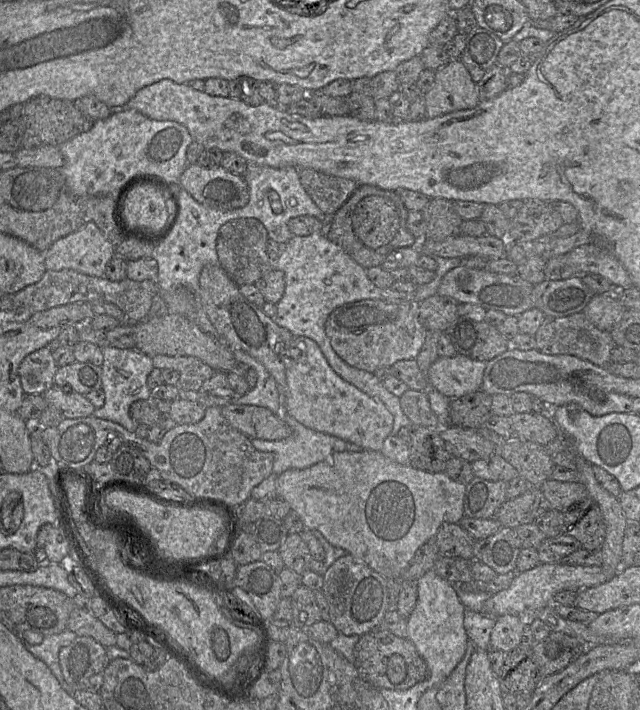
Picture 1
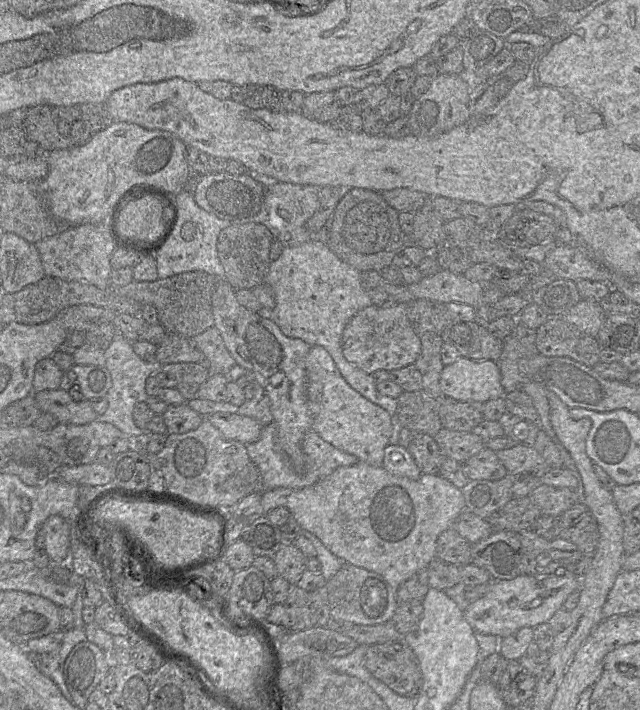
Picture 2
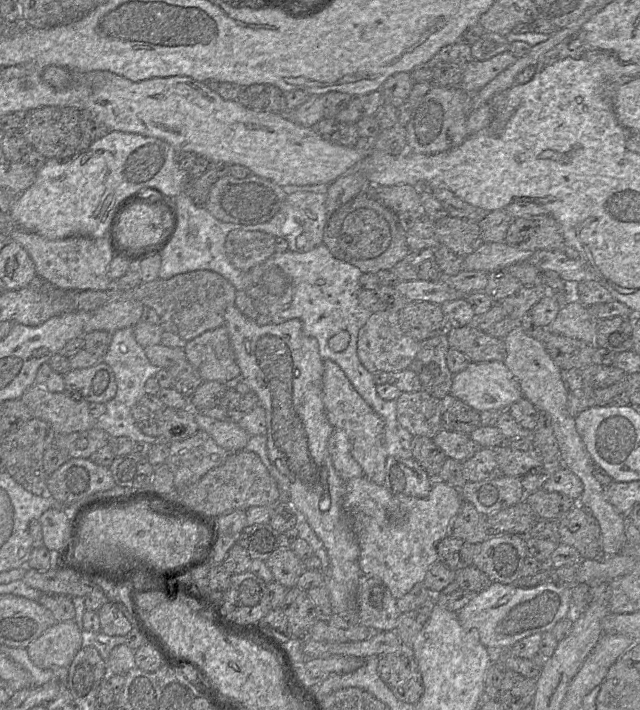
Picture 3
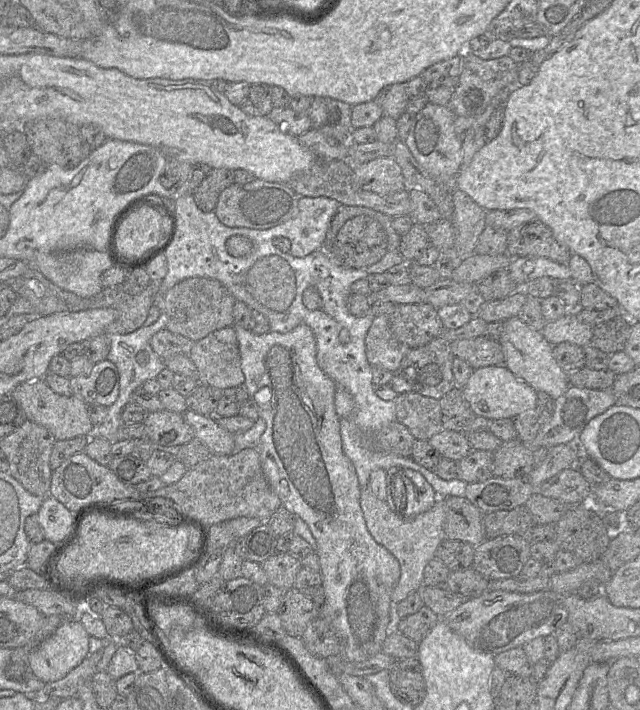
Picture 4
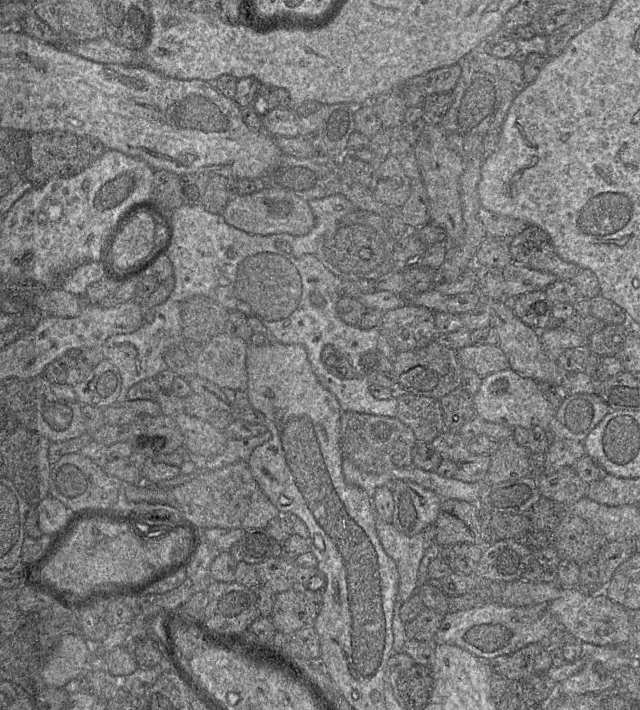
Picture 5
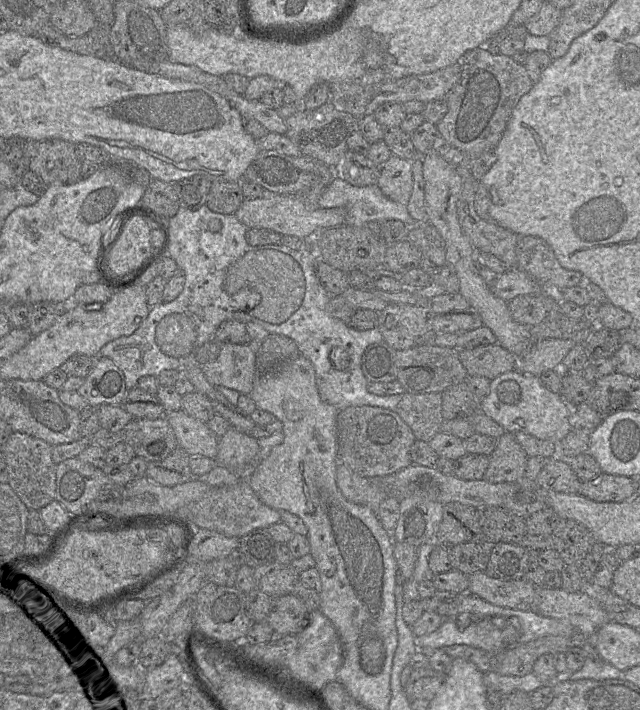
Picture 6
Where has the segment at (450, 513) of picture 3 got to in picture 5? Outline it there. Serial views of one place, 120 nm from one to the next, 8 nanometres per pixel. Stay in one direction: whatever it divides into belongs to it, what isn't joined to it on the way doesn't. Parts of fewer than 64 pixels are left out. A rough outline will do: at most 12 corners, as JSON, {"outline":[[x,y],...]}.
{"outline":[[376,516],[385,552],[399,572],[398,599],[418,590],[418,570],[433,525],[414,536]]}

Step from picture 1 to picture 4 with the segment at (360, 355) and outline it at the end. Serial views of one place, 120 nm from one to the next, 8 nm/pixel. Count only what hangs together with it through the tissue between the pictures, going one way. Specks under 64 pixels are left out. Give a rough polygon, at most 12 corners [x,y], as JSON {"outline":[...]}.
{"outline":[[389,316],[365,337],[372,367],[396,373],[411,348],[395,339]]}

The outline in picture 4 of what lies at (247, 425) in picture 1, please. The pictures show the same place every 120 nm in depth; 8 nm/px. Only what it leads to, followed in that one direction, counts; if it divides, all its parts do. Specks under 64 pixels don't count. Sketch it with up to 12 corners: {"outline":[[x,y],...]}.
{"outline":[[187,409],[194,439],[212,455],[230,455],[234,434],[214,416]]}

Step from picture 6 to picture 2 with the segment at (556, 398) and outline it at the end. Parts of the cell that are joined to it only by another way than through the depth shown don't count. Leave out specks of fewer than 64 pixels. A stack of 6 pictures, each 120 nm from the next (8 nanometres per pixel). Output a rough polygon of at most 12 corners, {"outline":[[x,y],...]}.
{"outline":[[459,357],[440,376],[458,401],[504,397],[497,361]]}

